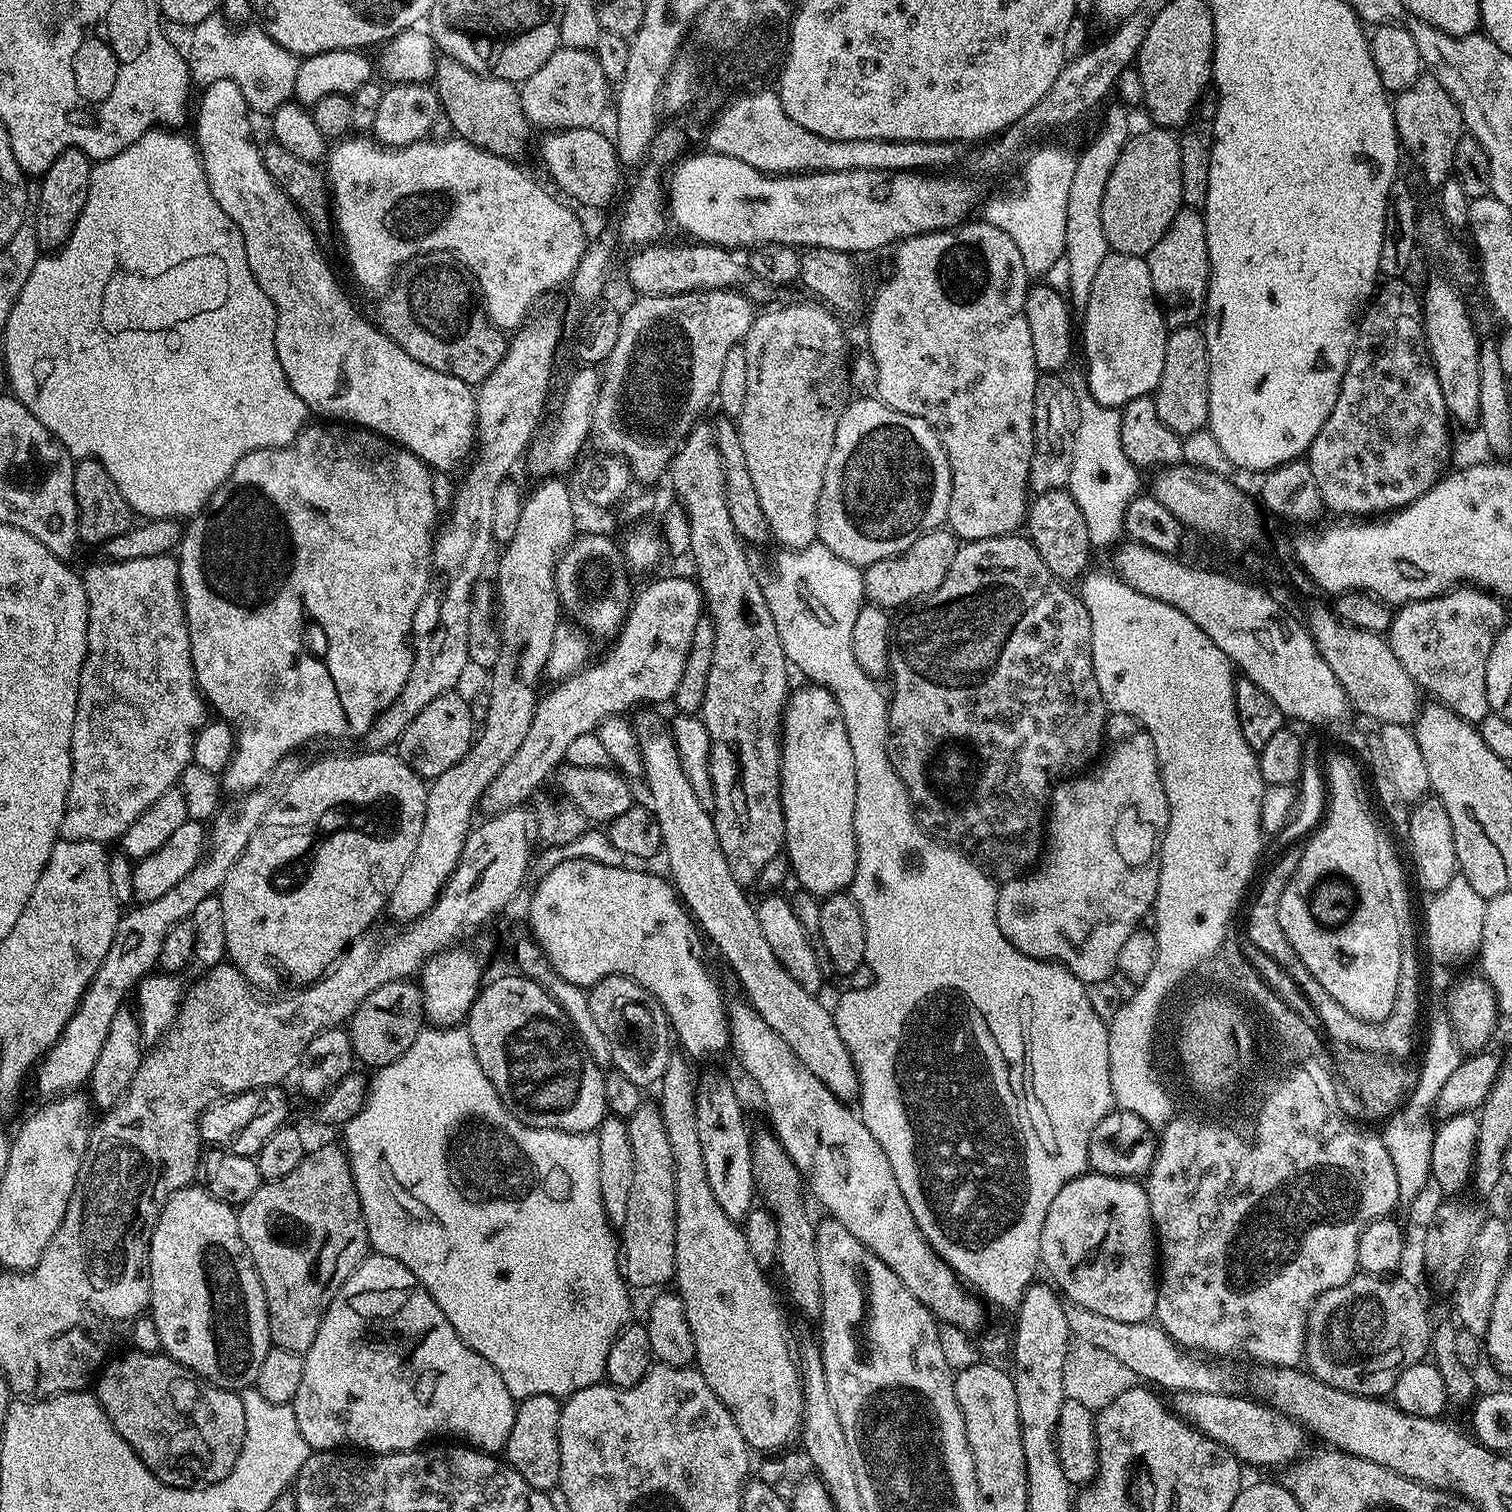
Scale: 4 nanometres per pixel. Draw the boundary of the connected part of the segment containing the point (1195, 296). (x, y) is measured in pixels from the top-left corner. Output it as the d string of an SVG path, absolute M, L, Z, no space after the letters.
M1181 207L1174 222L1170 222L1166 234L1162 234L1158 246L1148 252L1146 259L1150 266L1150 278L1154 282L1156 298L1166 309L1169 329L1195 325L1204 314L1210 271L1203 215L1195 208Z

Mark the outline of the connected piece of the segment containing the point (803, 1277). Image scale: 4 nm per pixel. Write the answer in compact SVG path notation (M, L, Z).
M765 1130L761 1136L755 1137L752 1145L752 1169L756 1175L759 1199L776 1217L778 1230L776 1258L780 1276L784 1279L784 1288L798 1311L805 1312L812 1322L819 1321L822 1314L822 1270L818 1270L816 1224L804 1209L806 1188L802 1183L800 1172L780 1145L779 1140L768 1130Z

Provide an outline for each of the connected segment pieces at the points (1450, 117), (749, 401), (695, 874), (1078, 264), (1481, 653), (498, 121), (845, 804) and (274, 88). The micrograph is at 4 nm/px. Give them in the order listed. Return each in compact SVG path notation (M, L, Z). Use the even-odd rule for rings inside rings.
M1421 78L1395 97L1392 113L1400 143L1407 155L1412 155L1421 178L1434 190L1439 189L1453 175L1454 150L1458 150L1460 137L1466 132L1458 106L1437 80Z
M818 302L811 303L790 304L761 316L759 313L742 341L746 363L750 366L746 374L746 406L742 406L742 414L738 417L742 454L746 454L746 466L758 494L758 506L762 506L762 514L766 514L772 540L788 550L808 548L817 543L818 498L822 494L830 450L836 441L838 422L854 396L848 340L839 324L841 321L837 313Z
M664 730L664 732L652 732L649 734L648 737L645 735L643 739L641 739L640 749L642 750L642 758L644 759L644 773L645 773L644 778L645 778L645 781L648 780L649 782L648 796L650 799L652 799L652 804L650 803L650 811L652 815L656 817L656 821L658 822L658 826L660 827L660 843L662 845L662 852L663 852L663 855L665 854L668 855L668 868L670 871L672 871L672 876L670 875L671 883L674 885L680 899L683 900L684 907L687 908L689 912L691 912L692 918L693 920L696 921L701 933L703 933L703 935L707 937L707 939L708 939L708 936L710 939L712 939L712 944L714 947L717 948L718 951L720 951L721 958L724 959L725 962L728 963L730 967L732 967L733 974L736 975L737 980L740 982L741 988L744 990L745 994L748 995L748 996L745 996L747 1003L751 1004L754 1010L758 1010L758 1014L762 1014L762 1022L766 1022L766 1026L770 1026L770 1030L774 1030L774 1034L778 1034L778 1038L782 1038L782 1042L786 1042L786 1046L790 1046L790 1050L794 1050L794 1054L798 1057L798 1059L801 1062L803 1062L803 1064L806 1066L806 1070L810 1070L810 1074L814 1074L817 1078L819 1078L821 1082L823 1082L824 1085L826 1085L826 1087L830 1089L830 1091L833 1092L833 1094L836 1095L837 1098L839 1098L839 1100L841 1100L842 1102L855 1101L857 1097L859 1097L860 1095L860 1075L856 1073L856 1062L855 1060L852 1059L852 1055L848 1053L848 1047L846 1046L846 1042L842 1042L842 1034L838 1034L838 1026L836 1025L835 1015L833 1015L833 1013L830 1011L829 1005L827 1008L826 1005L819 1004L819 1002L816 1001L817 997L813 995L813 993L807 992L806 990L802 990L802 986L798 986L798 982L794 982L794 978L790 978L790 974L786 974L786 966L782 966L782 962L778 962L778 958L774 954L774 950L770 950L770 942L766 942L766 934L762 934L762 922L758 922L758 914L756 913L756 904L753 903L753 901L751 902L748 901L747 896L744 894L744 892L746 892L745 885L737 883L736 879L734 878L734 874L730 870L730 864L726 862L726 854L722 854L722 842L718 842L718 834L716 833L716 822L715 822L713 813L709 811L709 809L708 809L708 812L706 809L704 809L704 804L702 801L700 801L700 796L698 793L696 793L696 788L694 785L692 785L691 778L688 777L689 769L686 767L681 757L680 749L678 747L677 737L673 736L671 731L668 731L668 730Z
M1119 102L1113 104L1113 108L1103 109L1104 121L1100 124L1100 133L1097 134L1096 141L1084 153L1079 153L1067 199L1065 248L1062 260L1064 264L1068 263L1067 295L1070 297L1071 307L1076 310L1082 310L1088 304L1090 286L1094 286L1094 278L1110 251L1106 242L1106 230L1102 230L1102 194L1106 194L1106 182L1110 182L1114 162L1118 162L1124 145L1130 139L1129 109Z
M1471 586L1453 588L1445 596L1435 596L1430 600L1413 600L1405 604L1392 617L1392 625L1387 630L1386 639L1394 658L1402 662L1402 670L1410 674L1417 689L1429 692L1437 704L1445 704L1454 714L1464 720L1479 722L1490 714L1486 698L1486 662L1496 641L1496 636L1506 625L1503 599L1490 592Z
M447 58L437 59L434 73L434 87L436 96L440 99L443 119L448 119L448 124L453 128L459 139L470 142L482 150L495 156L502 156L506 160L515 161L528 148L528 131L530 125L526 114L522 110L519 87L505 80L493 76L479 76L474 70L466 70L457 60Z
M807 686L791 693L784 709L782 725L782 763L780 765L780 797L784 807L784 843L788 863L792 865L792 875L799 887L817 898L827 898L843 893L851 885L856 873L856 831L854 830L854 814L856 813L856 767L854 766L854 750L850 750L850 734L846 732L846 722L842 710L826 689L819 686Z
M220 14L196 24L188 52L186 48L189 76L201 88L216 81L232 81L242 90L249 111L270 116L293 99L301 59L278 46L261 27L252 27L232 27Z

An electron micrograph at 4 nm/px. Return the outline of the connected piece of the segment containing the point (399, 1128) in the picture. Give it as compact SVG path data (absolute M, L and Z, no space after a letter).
M466 1030L428 1031L420 1031L410 1050L406 1050L398 1062L379 1069L371 1077L368 1099L364 1101L362 1110L342 1128L342 1147L348 1153L354 1174L371 1251L402 1262L402 1266L414 1274L417 1284L427 1290L430 1298L434 1298L462 1342L482 1354L482 1358L498 1370L513 1400L529 1400L531 1396L570 1397L578 1390L586 1390L605 1379L610 1346L624 1325L629 1323L631 1316L628 1315L632 1312L632 1300L628 1297L630 1288L618 1267L618 1236L602 1206L598 1182L598 1138L591 1132L563 1132L524 1124L502 1102L490 1078L482 1074L482 1066L478 1066L474 1046Z

